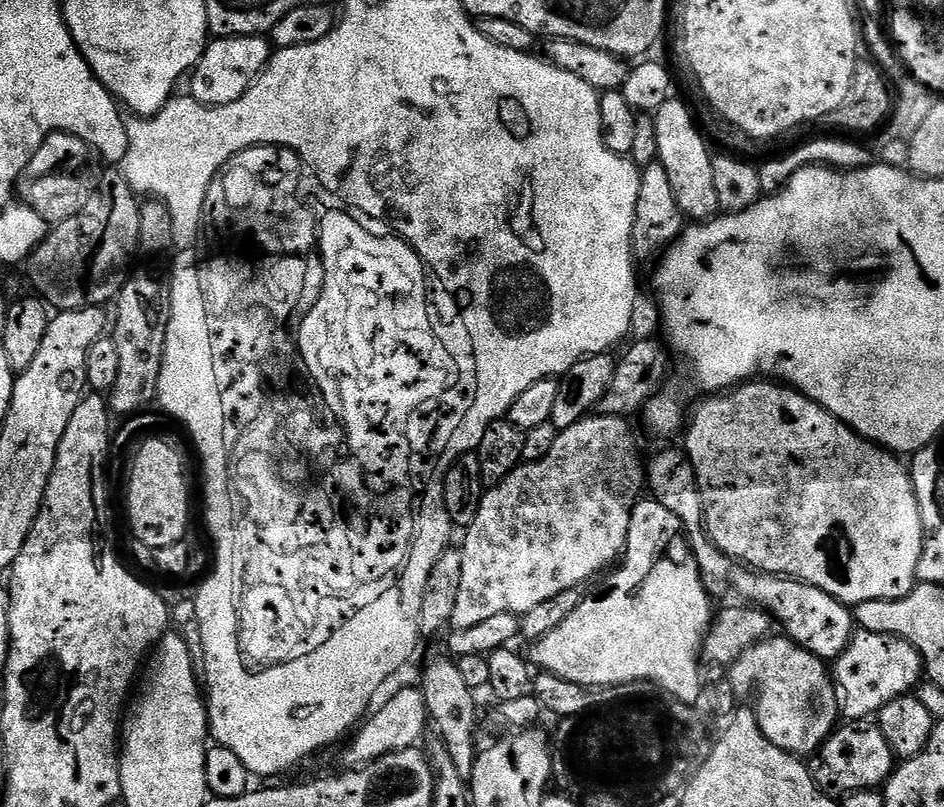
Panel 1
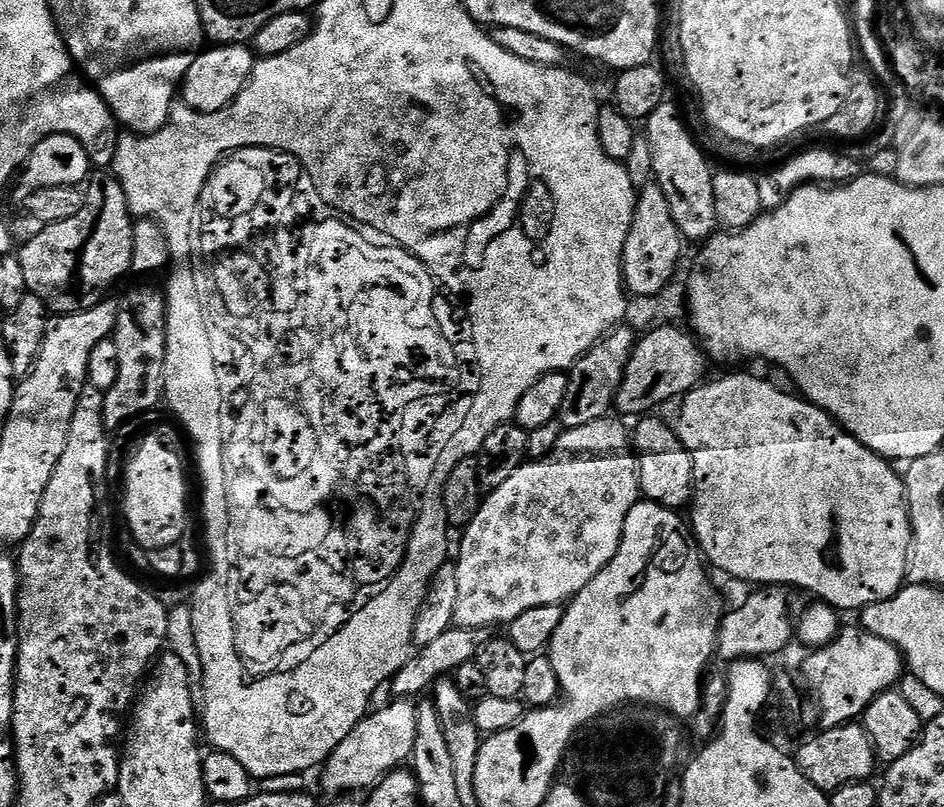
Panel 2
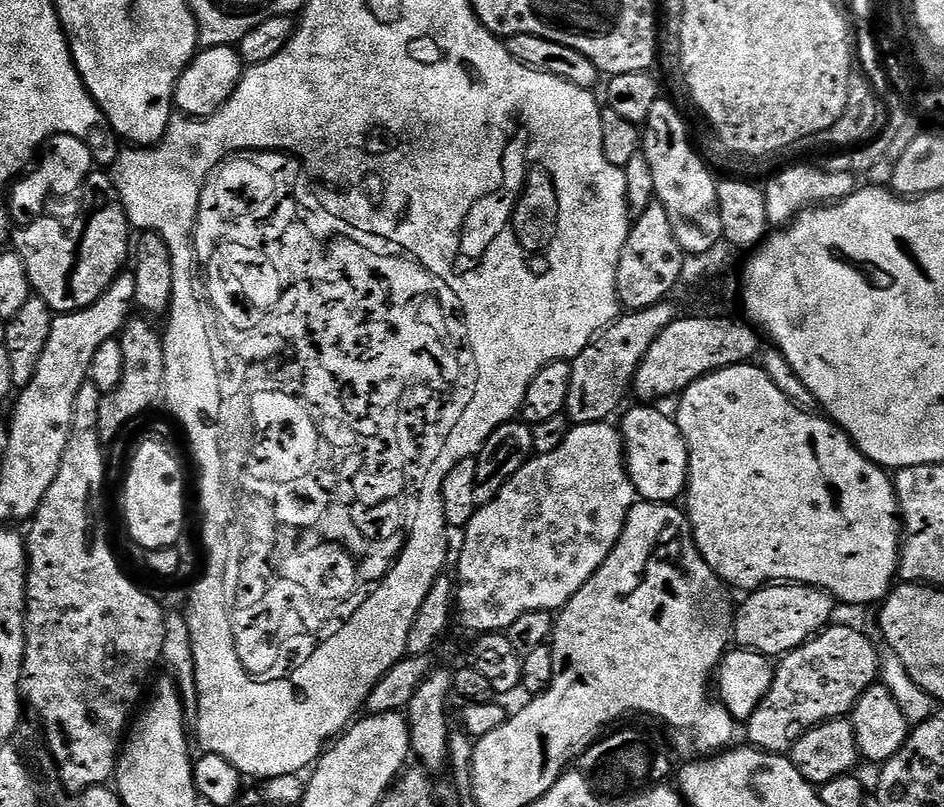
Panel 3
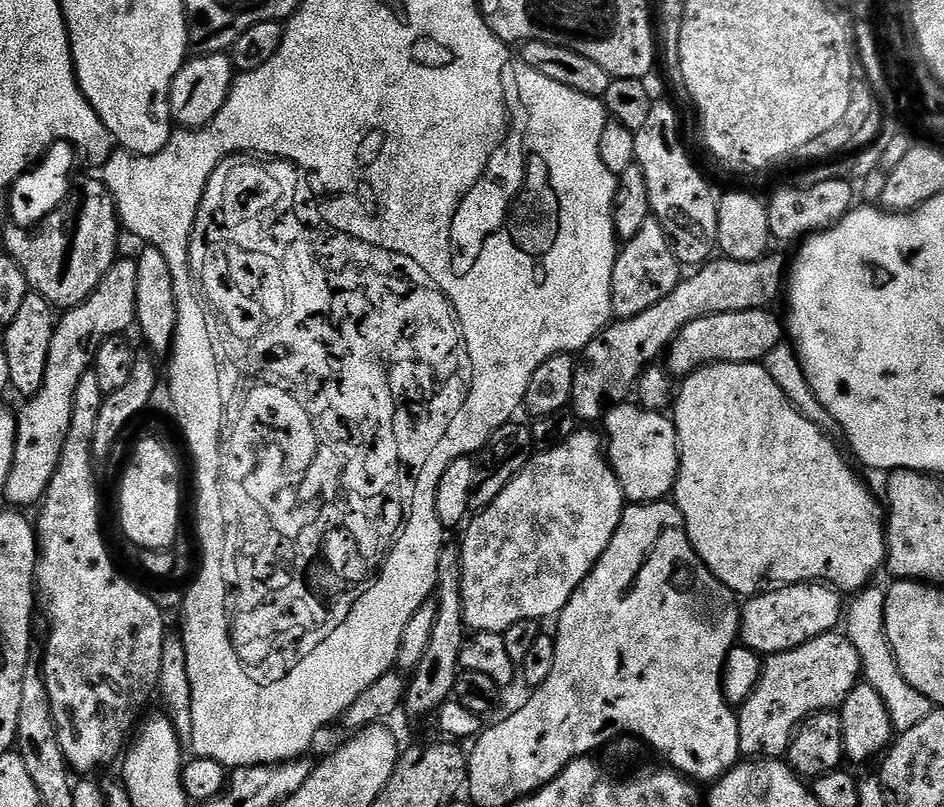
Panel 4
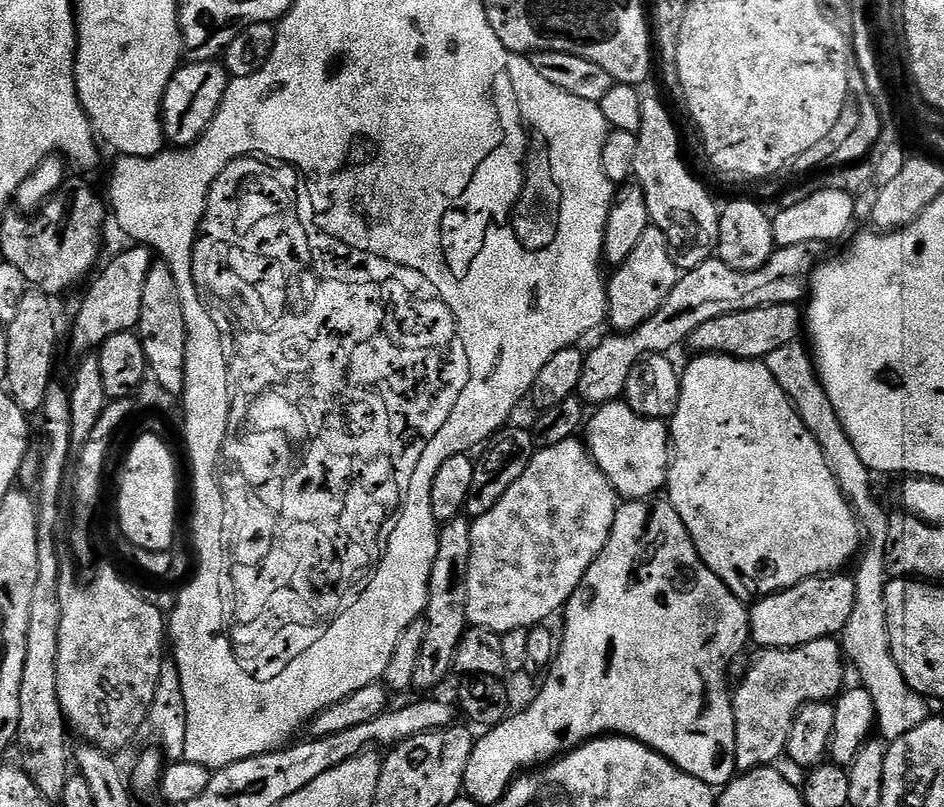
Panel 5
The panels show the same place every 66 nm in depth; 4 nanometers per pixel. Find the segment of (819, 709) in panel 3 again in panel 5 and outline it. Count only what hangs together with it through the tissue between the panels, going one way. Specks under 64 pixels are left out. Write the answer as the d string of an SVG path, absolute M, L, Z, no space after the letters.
M839 639L815 640L797 648L760 648L752 665L744 672L740 685L732 692L732 709L736 727L736 766L740 772L763 769L763 764L772 764L785 755L788 735L794 714L803 704L810 702L835 701L845 687L844 668L846 657Z

